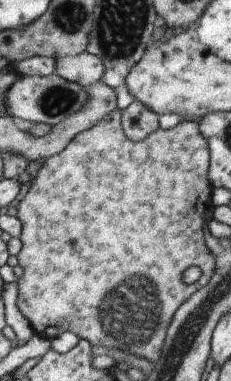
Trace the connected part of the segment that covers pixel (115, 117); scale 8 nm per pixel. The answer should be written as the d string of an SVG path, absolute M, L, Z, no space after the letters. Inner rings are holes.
M118 109L110 113L107 118L101 119L89 130L84 130L73 137L66 149L47 157L25 198L17 206L17 218L21 221L19 238L22 247L16 256L24 272L17 277L19 290L16 305L20 313L30 323L33 333L51 340L63 333L70 332L77 335L80 340L89 341L92 346L104 345L104 347L120 349L124 353L134 353L138 357L144 357L146 361L155 363L160 357L167 336L167 327L176 310L180 309L180 304L184 300L203 288L215 272L215 257L209 250L202 232L204 222L202 215L212 202L212 185L207 176L209 161L210 154L206 141L204 141L203 135L200 135L196 121L180 120L172 128L162 129L159 127L147 138L135 142L128 139L123 132L121 110ZM191 265L196 265L196 269L201 269L202 275L195 283L186 284L182 280L182 274Z

